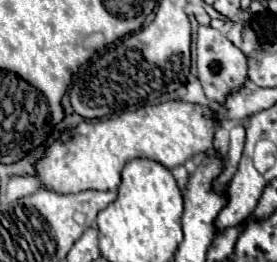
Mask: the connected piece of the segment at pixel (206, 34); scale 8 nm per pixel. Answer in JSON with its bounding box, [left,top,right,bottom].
[197,25,247,105]

